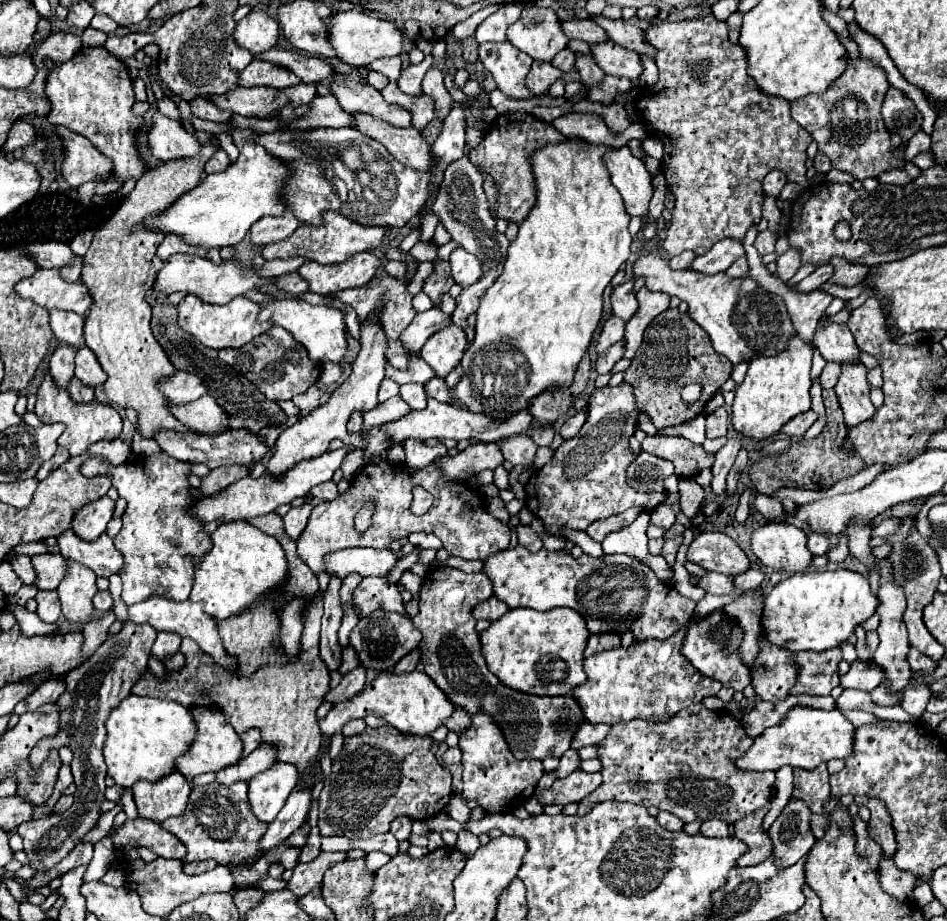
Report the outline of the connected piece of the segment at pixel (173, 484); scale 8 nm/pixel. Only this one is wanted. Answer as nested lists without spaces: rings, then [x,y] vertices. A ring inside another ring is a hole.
[[[163,452],[155,456],[139,456],[121,466],[113,466],[111,462],[93,456],[81,464],[81,474],[85,478],[109,476],[119,496],[127,502],[123,528],[115,538],[115,548],[125,558],[125,564],[119,570],[123,580],[123,602],[131,606],[153,594],[177,602],[187,600],[195,572],[191,556],[203,558],[213,548],[211,534],[203,534],[203,520],[189,514],[197,500],[187,482],[191,464],[179,462]]]

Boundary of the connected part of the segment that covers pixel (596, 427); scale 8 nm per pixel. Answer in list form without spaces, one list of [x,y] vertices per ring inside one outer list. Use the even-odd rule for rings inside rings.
[[[623,382],[617,388],[605,386],[591,394],[581,432],[565,440],[553,458],[525,484],[525,506],[543,522],[547,534],[565,538],[561,534],[565,528],[587,530],[591,522],[619,514],[631,506],[643,506],[643,510],[653,512],[667,498],[665,492],[659,492],[659,502],[655,502],[657,494],[643,494],[627,484],[627,466],[637,458],[629,448],[629,436],[637,428],[637,418],[639,410],[635,408],[633,388],[629,384]]]

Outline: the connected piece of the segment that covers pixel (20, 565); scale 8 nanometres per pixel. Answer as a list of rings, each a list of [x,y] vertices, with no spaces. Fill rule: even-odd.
[[[13,556],[11,558],[11,568],[19,576],[23,584],[33,584],[33,568],[31,568],[31,558],[29,556]]]

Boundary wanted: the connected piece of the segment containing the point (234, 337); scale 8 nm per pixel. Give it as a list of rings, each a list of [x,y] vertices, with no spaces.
[[[187,294],[179,306],[179,326],[181,330],[185,330],[187,334],[193,334],[201,344],[205,344],[207,348],[241,348],[247,342],[251,342],[255,336],[263,334],[265,330],[269,330],[273,324],[269,322],[259,322],[257,314],[259,314],[259,304],[247,300],[245,296],[237,296],[233,298],[229,304],[223,306],[215,306],[215,304],[205,304],[201,302],[197,296]]]

